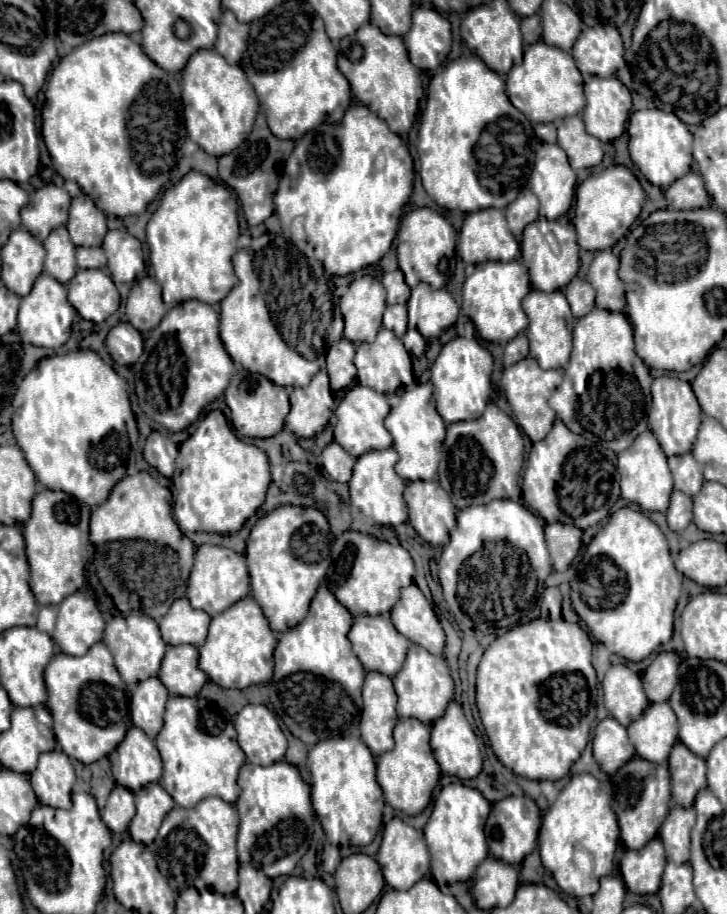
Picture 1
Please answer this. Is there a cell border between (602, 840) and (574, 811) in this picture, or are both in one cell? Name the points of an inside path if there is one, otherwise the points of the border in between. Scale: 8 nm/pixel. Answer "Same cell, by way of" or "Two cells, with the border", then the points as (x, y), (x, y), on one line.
Same cell, by way of (596, 838)

